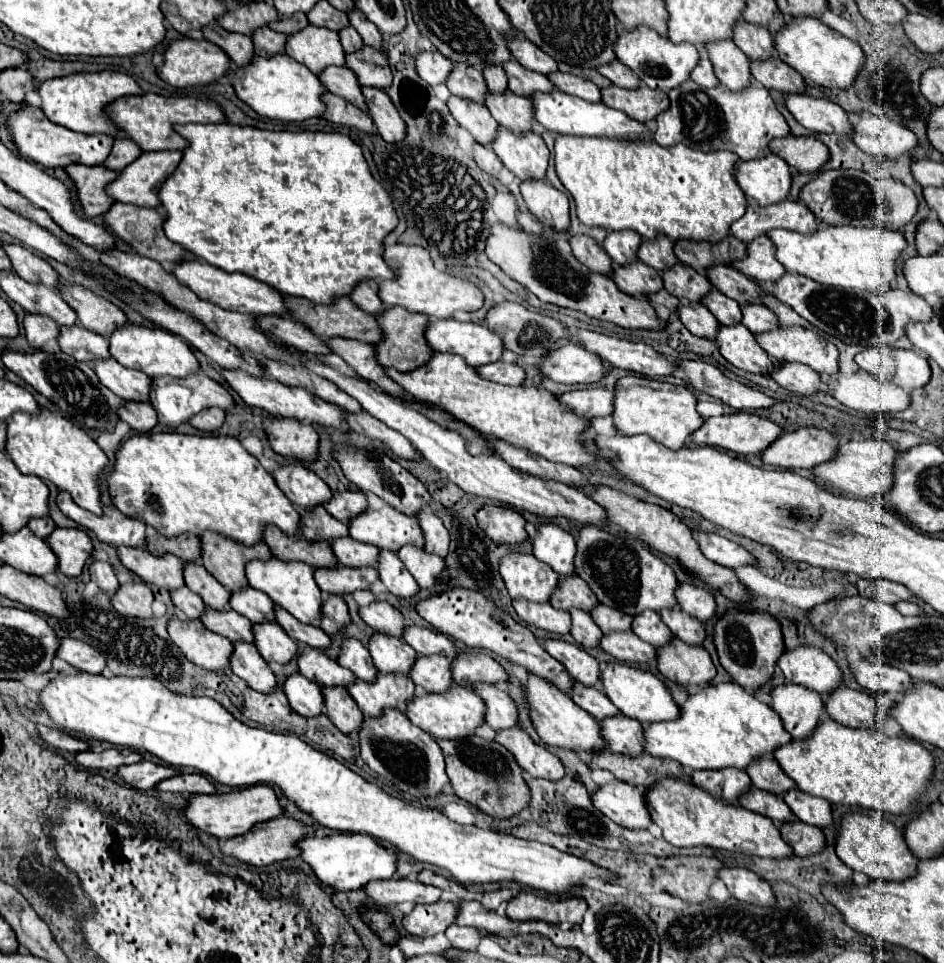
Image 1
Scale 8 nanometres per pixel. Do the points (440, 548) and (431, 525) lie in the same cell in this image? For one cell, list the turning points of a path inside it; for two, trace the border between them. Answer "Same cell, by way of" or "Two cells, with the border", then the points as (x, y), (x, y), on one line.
Same cell, by way of (437, 541)

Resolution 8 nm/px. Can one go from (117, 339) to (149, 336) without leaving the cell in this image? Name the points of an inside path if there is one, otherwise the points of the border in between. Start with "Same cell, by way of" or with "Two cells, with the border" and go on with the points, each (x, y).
Same cell, by way of (132, 343)

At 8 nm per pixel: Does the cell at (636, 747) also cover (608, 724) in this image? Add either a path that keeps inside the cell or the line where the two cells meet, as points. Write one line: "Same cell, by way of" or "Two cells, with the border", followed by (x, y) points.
Same cell, by way of (620, 737)

